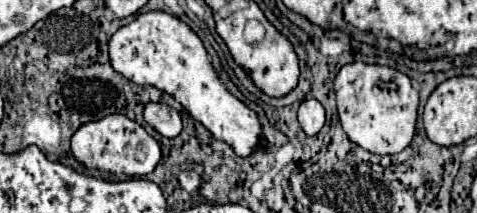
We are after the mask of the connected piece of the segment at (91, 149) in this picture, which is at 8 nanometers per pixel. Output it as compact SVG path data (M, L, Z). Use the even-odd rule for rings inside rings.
M109 114L101 120L81 124L71 136L71 152L79 164L93 170L103 170L111 174L125 176L147 176L161 160L161 148L145 128L123 114Z

